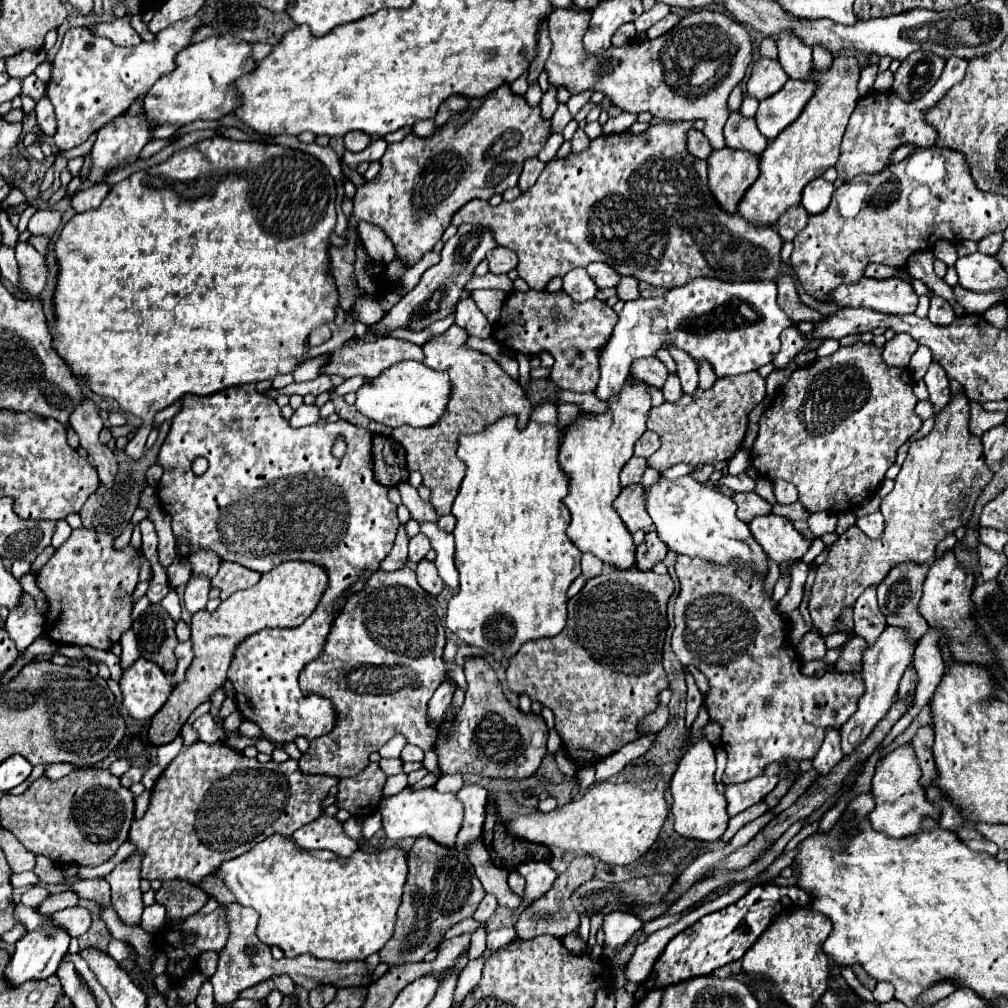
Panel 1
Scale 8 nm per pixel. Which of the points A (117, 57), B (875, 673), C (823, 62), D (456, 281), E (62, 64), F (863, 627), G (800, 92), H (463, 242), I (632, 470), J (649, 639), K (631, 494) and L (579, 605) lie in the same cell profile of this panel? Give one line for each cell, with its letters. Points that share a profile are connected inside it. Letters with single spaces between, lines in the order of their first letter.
A E
B
C
D H
F
G
I
J L
K

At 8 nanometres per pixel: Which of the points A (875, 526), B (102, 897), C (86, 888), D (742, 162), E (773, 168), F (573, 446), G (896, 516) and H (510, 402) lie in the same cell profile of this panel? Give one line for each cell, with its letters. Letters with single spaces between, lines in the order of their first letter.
A
B C
D
E
F
G
H

